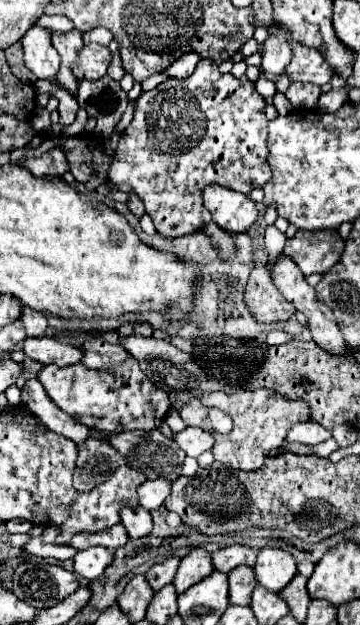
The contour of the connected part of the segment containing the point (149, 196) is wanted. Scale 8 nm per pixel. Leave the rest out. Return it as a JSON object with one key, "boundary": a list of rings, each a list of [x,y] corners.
{"boundary":[[[200,60],[192,76],[164,80],[160,86],[138,98],[134,120],[122,132],[116,146],[108,180],[112,184],[126,182],[132,186],[144,202],[146,214],[152,218],[158,234],[178,238],[198,232],[210,222],[210,212],[202,200],[202,190],[208,184],[222,184],[228,190],[248,194],[254,188],[262,188],[262,184],[272,178],[272,170],[266,162],[268,118],[264,108],[264,98],[246,76],[236,78],[232,74],[220,74],[218,64],[212,60]]]}

